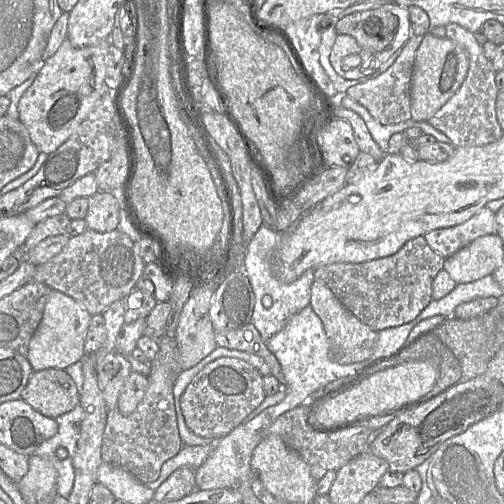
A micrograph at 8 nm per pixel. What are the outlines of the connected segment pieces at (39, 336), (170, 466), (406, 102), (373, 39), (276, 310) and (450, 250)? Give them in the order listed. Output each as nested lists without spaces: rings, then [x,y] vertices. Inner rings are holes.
[[[52,290],[42,320],[33,334],[27,358],[34,371],[46,368],[66,369],[84,356],[84,344],[92,315],[70,296]]]
[[[215,440],[203,446],[183,446],[176,456],[162,465],[158,479],[146,485],[156,491],[178,469],[189,468],[196,471],[214,451],[217,442]]]
[[[410,6],[408,11],[410,14],[411,37],[404,45],[399,57],[392,66],[378,77],[352,86],[344,94],[364,106],[376,120],[384,125],[397,124],[412,118],[411,78],[416,52],[423,37],[430,32],[430,19],[428,14],[418,6]]]
[[[370,9],[343,17],[335,29],[338,35],[353,37],[362,50],[377,53],[392,43],[398,26],[398,17],[390,11]]]
[[[263,224],[248,244],[244,259],[244,272],[255,296],[251,323],[264,342],[282,330],[293,315],[310,304],[311,285],[314,282],[315,269],[305,271],[292,283],[283,283],[276,277],[277,239],[280,234]]]
[[[487,206],[468,221],[446,228],[438,228],[424,235],[428,245],[444,258],[458,252],[475,239],[497,233],[495,213]]]

